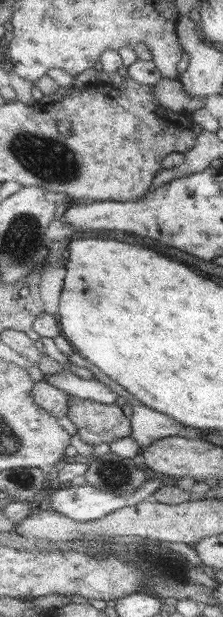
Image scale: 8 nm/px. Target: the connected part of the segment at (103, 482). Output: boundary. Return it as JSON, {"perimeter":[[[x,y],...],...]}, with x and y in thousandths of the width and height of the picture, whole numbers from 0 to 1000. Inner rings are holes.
{"perimeter":[[[507,733],[399,752],[381,778],[417,789],[480,799],[516,802],[614,799],[632,786],[650,786],[664,778],[659,765],[614,757],[619,746],[561,744]]]}

